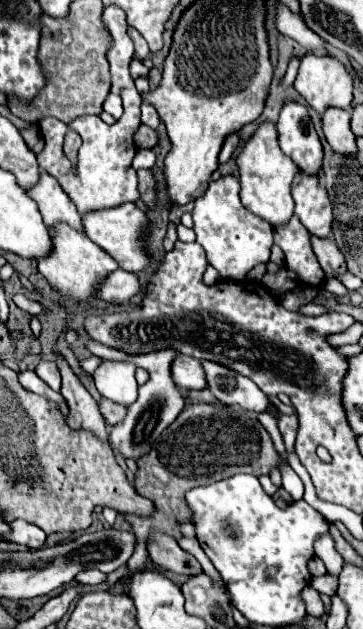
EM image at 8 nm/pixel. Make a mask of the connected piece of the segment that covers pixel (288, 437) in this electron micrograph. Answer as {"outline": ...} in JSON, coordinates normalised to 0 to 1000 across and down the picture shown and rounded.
{"outline":[[[763,652],[763,677],[769,677],[769,684],[774,684],[774,690],[780,690],[780,700],[785,700],[785,712],[791,712],[791,719],[807,719],[807,706],[813,706],[813,687],[818,687],[818,668],[813,668],[813,661],[802,658],[802,661],[791,661],[791,658],[774,658],[769,652]]]}

